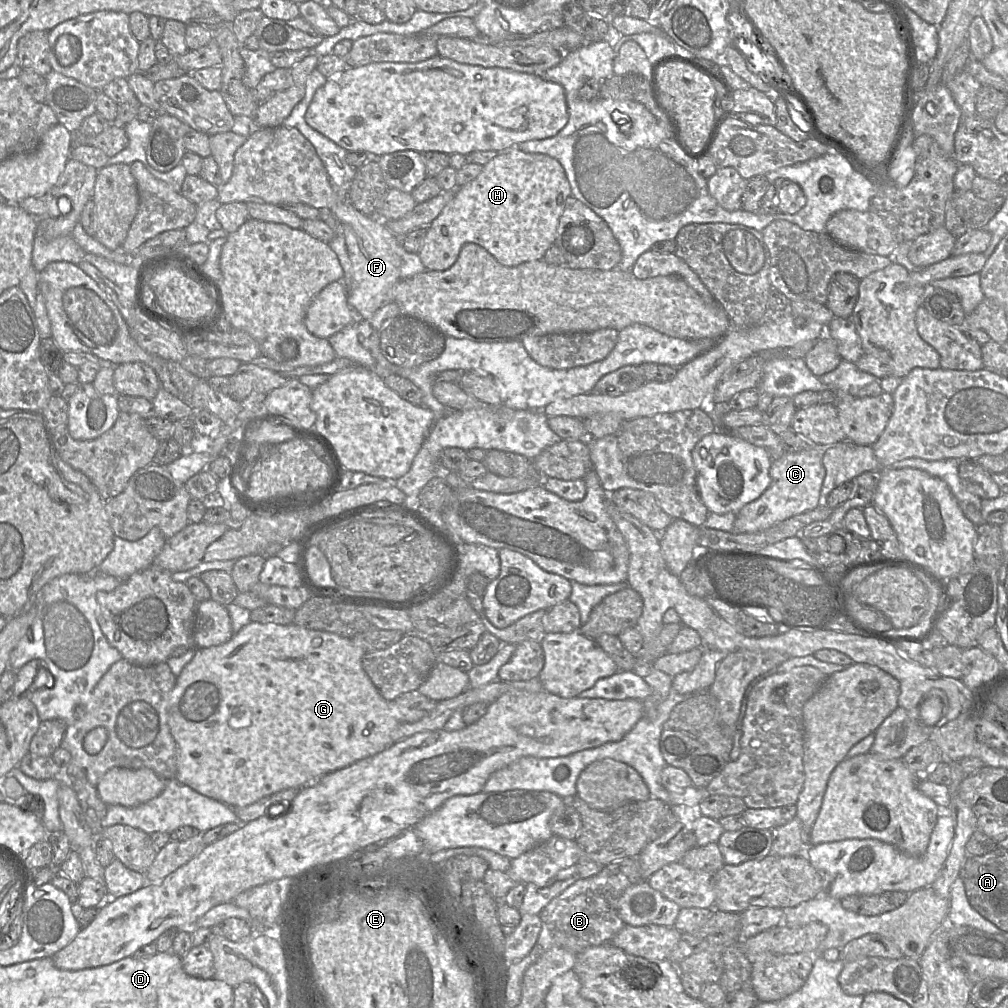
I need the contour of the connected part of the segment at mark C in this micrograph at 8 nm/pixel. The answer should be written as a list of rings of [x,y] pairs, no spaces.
[[[809,449],[794,453],[786,452],[781,458],[772,461],[770,485],[760,497],[747,503],[735,513],[736,518],[732,533],[754,533],[765,530],[777,522],[819,506],[821,489],[826,474],[822,456],[821,450]]]

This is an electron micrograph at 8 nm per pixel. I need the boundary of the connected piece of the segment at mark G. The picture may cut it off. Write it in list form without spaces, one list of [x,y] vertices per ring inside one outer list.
[[[252,621],[241,628],[238,633],[234,634],[226,643],[208,648],[197,649],[193,659],[183,668],[181,674],[177,676],[176,685],[171,692],[169,701],[168,725],[178,748],[178,770],[175,775],[175,779],[182,784],[188,785],[193,790],[204,796],[224,803],[228,807],[246,807],[276,792],[288,788],[303,788],[307,785],[312,785],[312,783],[318,782],[328,773],[345,768],[361,759],[376,755],[386,750],[395,744],[392,743],[391,733],[400,724],[400,722],[393,715],[390,708],[390,702],[382,697],[368,674],[363,669],[362,658],[365,653],[365,650],[355,645],[350,638],[345,638],[331,632],[307,629],[293,623],[289,625],[278,625],[275,623],[258,623]]]

